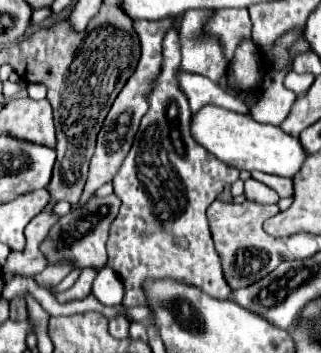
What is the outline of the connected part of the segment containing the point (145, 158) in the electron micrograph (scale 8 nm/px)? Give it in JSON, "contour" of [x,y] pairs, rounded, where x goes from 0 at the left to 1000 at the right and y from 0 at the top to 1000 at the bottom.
{"contour":[[[551,79],[526,85],[520,108],[508,113],[508,164],[514,164],[508,198],[483,232],[483,255],[464,272],[464,317],[445,329],[433,374],[414,397],[414,414],[396,448],[383,453],[371,487],[352,504],[352,533],[358,533],[358,550],[377,561],[377,589],[340,646],[333,759],[364,771],[364,782],[383,799],[383,816],[389,816],[383,867],[389,873],[458,861],[458,827],[445,822],[452,793],[539,788],[583,810],[607,810],[632,822],[657,844],[688,844],[688,850],[713,844],[720,833],[720,816],[695,782],[688,725],[676,720],[657,657],[651,657],[639,595],[695,544],[707,516],[745,510],[745,482],[695,465],[682,448],[645,431],[626,408],[614,408],[607,391],[595,385],[595,312],[589,312],[583,278],[558,261],[545,238],[545,193],[558,193],[564,181]]]}

